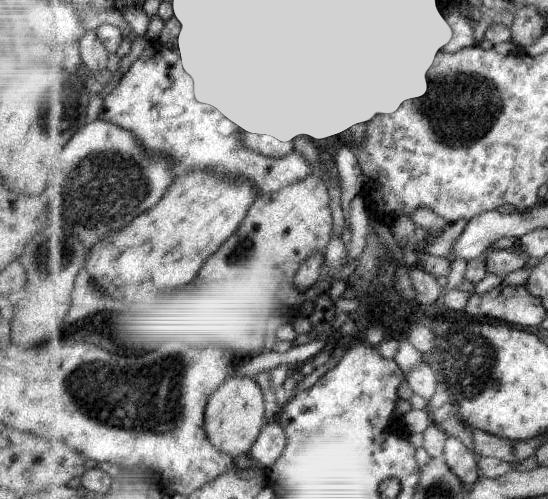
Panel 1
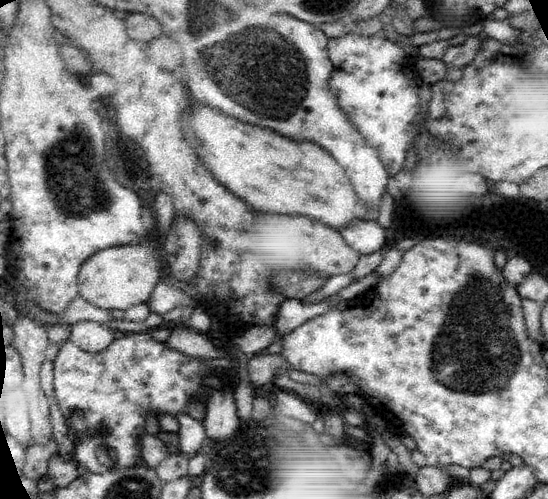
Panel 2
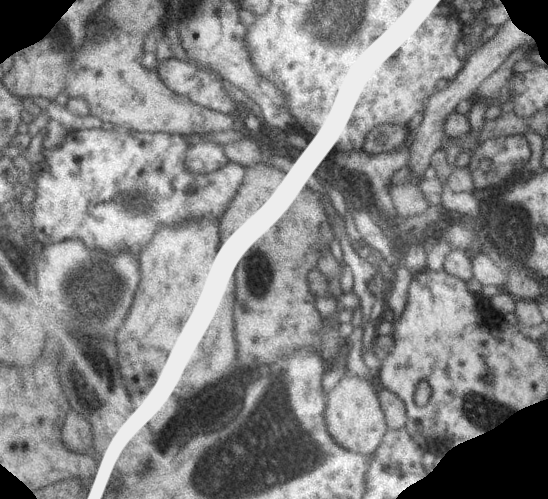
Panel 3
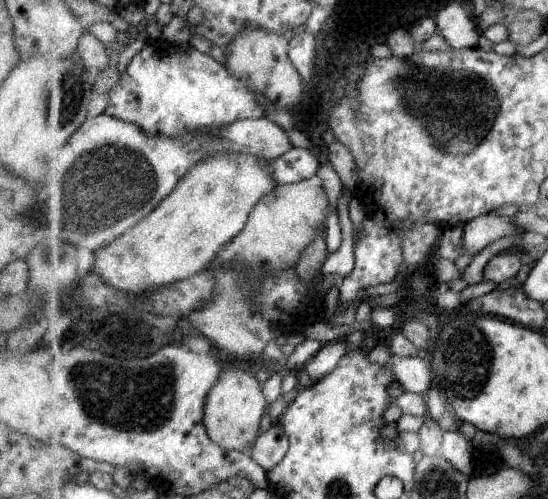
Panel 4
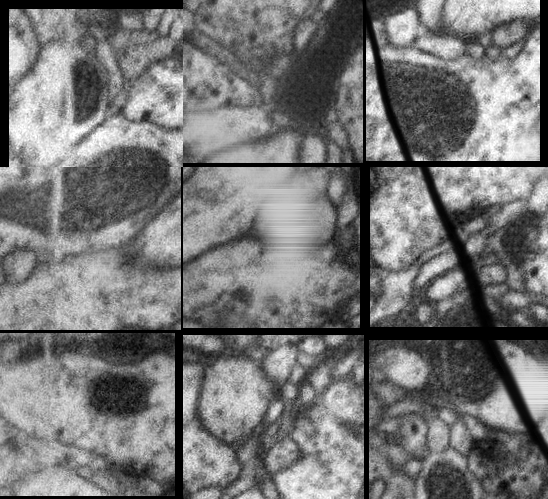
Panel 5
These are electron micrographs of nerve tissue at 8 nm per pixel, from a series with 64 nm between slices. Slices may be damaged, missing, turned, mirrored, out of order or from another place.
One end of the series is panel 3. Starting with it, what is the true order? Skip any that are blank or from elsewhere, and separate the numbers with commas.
3, 1, 4, 2, 5

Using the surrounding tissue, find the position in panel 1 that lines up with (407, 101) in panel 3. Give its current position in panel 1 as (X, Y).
(466, 201)

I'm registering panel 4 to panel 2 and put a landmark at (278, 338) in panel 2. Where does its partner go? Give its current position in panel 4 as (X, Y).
(356, 284)

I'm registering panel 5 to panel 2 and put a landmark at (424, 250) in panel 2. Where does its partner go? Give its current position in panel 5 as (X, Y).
(345, 107)

